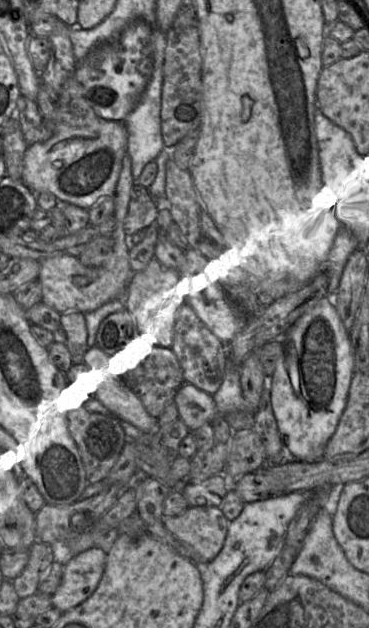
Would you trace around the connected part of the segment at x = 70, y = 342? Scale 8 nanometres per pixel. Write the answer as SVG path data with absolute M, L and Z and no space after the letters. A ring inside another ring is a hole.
M81 313L61 315L62 328L67 337L67 348L76 368L76 374L87 372L85 356L89 350L85 316Z

